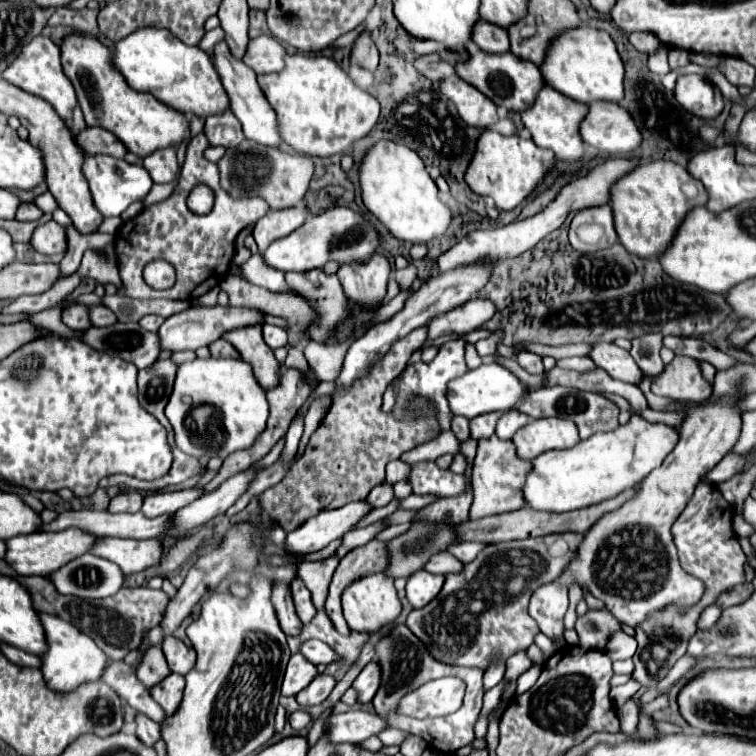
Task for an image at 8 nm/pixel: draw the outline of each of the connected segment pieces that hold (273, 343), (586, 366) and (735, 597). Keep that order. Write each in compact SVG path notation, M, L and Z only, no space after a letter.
M265 325L265 327L263 327L263 337L265 337L265 343L267 343L271 349L277 349L277 347L285 347L285 345L287 345L287 331L281 329L281 327Z
M565 357L565 359L557 359L557 367L569 369L569 371L577 371L577 373L589 373L589 371L597 369L597 365L589 357Z
M741 583L741 585L735 585L733 589L727 589L719 595L717 603L721 603L721 607L731 607L731 605L739 605L743 603L745 599L749 599L749 595L753 593L753 583Z

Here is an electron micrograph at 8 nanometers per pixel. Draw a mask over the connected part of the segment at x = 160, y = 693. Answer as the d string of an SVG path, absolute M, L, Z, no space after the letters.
M171 673L169 679L165 679L165 683L159 683L157 687L151 689L153 699L157 699L157 703L163 707L163 711L171 717L175 715L175 711L179 709L181 701L183 701L183 691L185 691L185 677Z

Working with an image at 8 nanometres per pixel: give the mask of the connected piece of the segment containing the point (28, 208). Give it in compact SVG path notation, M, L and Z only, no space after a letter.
M21 203L17 209L15 219L17 221L37 221L43 217L43 211L39 207L35 207L33 203Z

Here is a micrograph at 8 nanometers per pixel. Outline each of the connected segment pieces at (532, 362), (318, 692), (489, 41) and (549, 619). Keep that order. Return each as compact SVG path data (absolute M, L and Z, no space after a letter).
M521 351L517 355L517 363L529 371L529 373L541 373L543 371L543 363L541 363L541 357L535 355L535 353L529 353L529 351Z
M319 673L299 695L297 695L297 701L301 707L311 707L311 705L319 705L323 703L329 693L333 691L335 687L335 677L327 675L327 673Z
M481 21L477 25L477 31L473 33L473 41L479 45L485 53L507 53L509 51L509 35L507 31L501 31L501 27L493 27L491 23Z
M551 581L533 591L529 615L533 615L539 629L547 637L559 637L563 635L563 615L567 607L569 607L567 587L557 581Z

